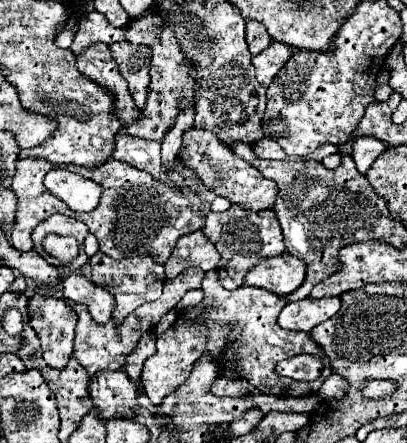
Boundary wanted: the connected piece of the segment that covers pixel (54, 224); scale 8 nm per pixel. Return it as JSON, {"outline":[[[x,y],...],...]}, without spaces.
{"outline":[[[52,214],[48,220],[44,220],[42,224],[38,224],[32,232],[32,240],[34,240],[34,250],[38,254],[44,254],[42,248],[42,240],[44,234],[58,234],[58,236],[74,236],[76,240],[84,240],[84,236],[88,234],[88,228],[78,222],[76,218],[64,216],[64,214]]]}

